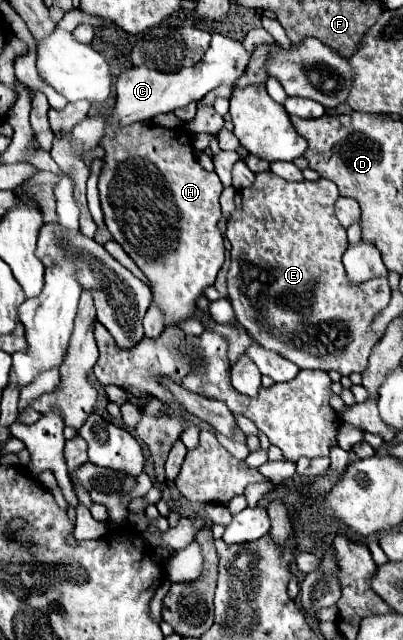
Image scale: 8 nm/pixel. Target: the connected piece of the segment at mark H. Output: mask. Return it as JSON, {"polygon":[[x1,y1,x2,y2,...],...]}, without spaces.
{"polygon":[[132,124,120,132,108,132,100,142,106,148,102,174,98,180,100,204,104,222,112,238,146,274,154,304,164,314,164,326,178,326,196,312,196,302,204,296,208,286,214,286,216,274,224,262,224,240,218,230,220,220,220,192,222,184,214,172,206,172,192,152,192,142,186,130]]}

